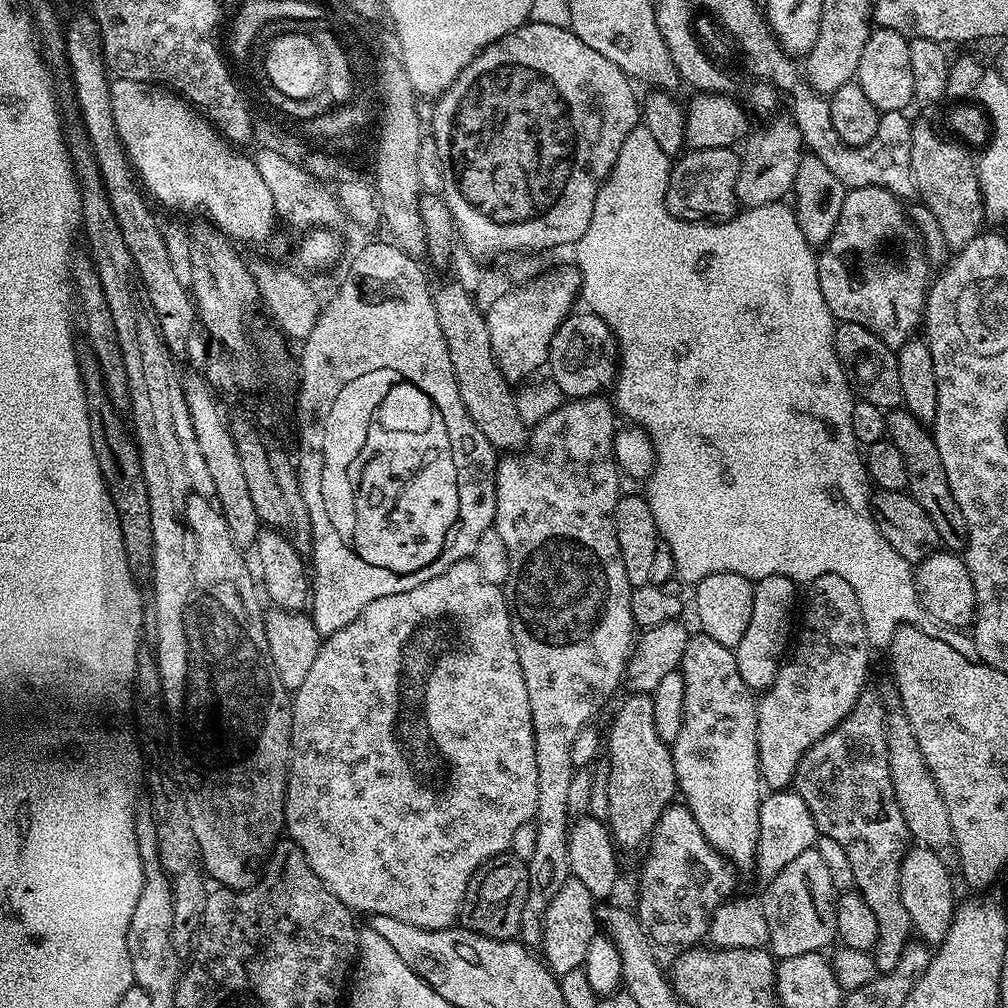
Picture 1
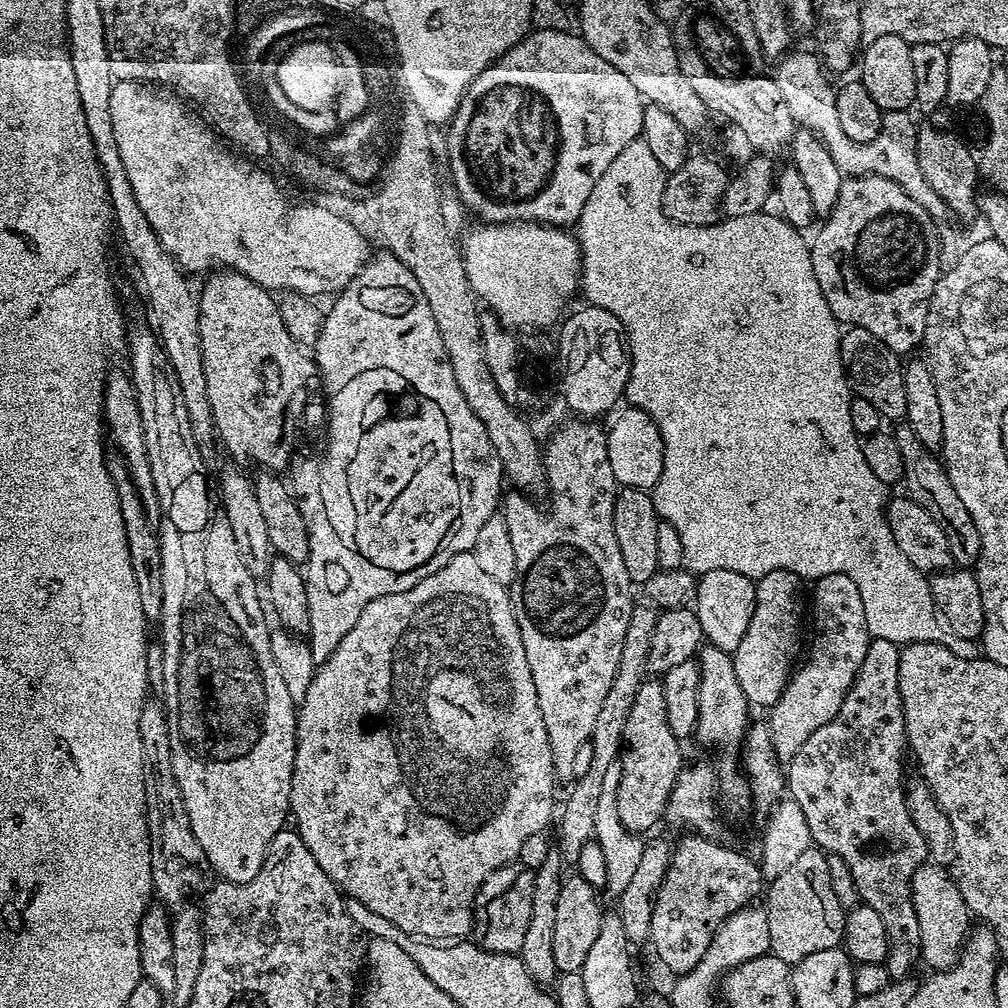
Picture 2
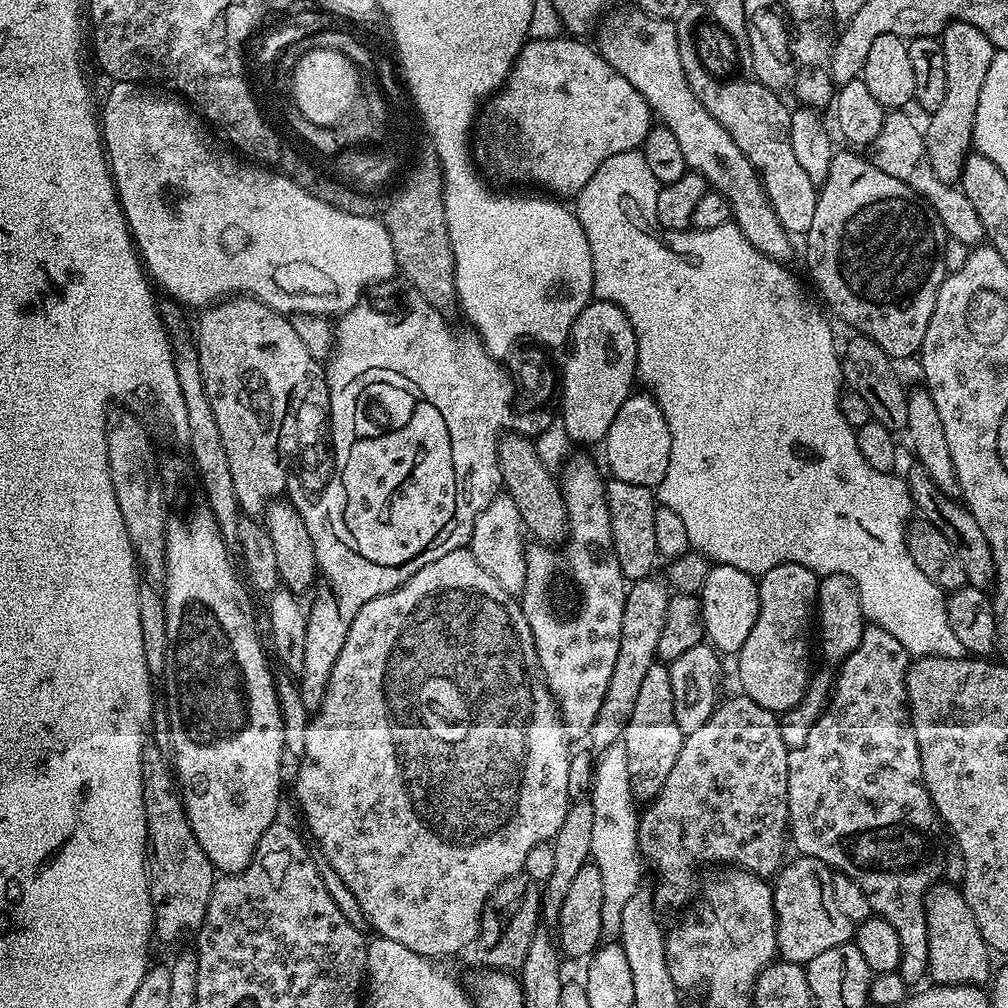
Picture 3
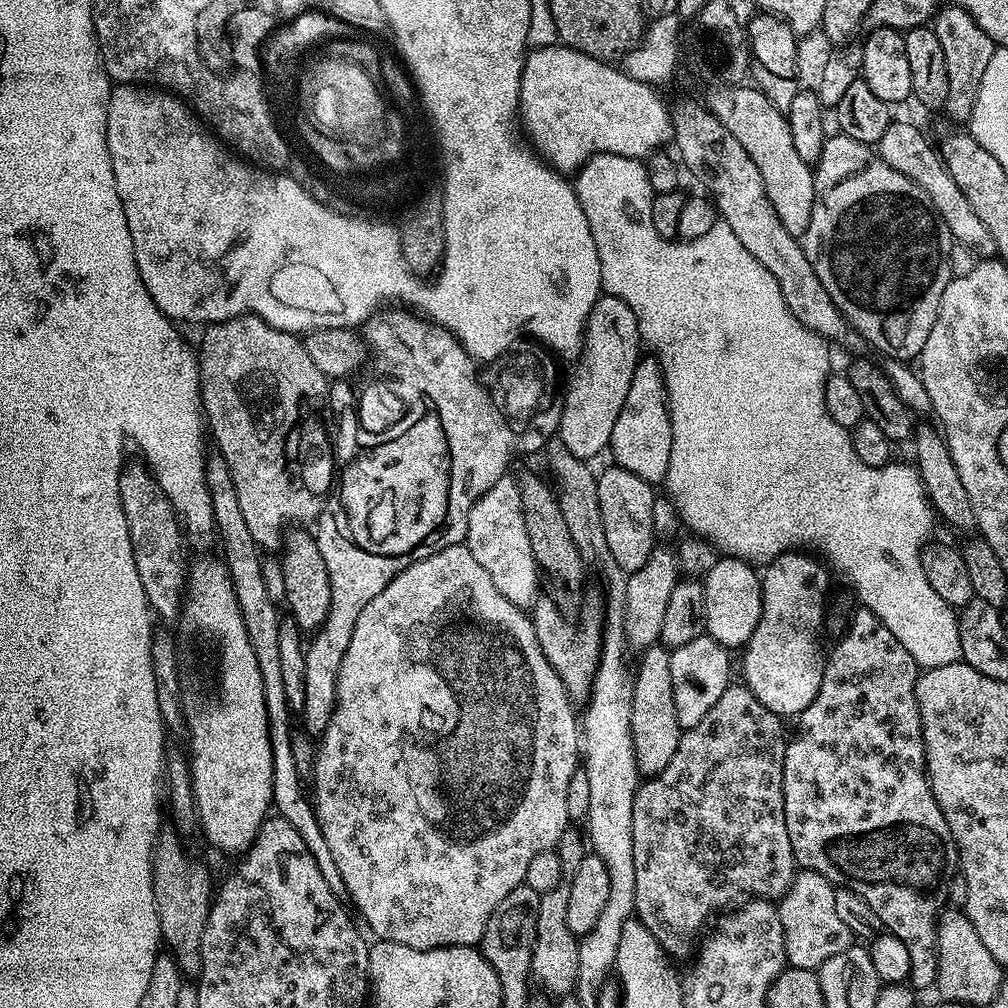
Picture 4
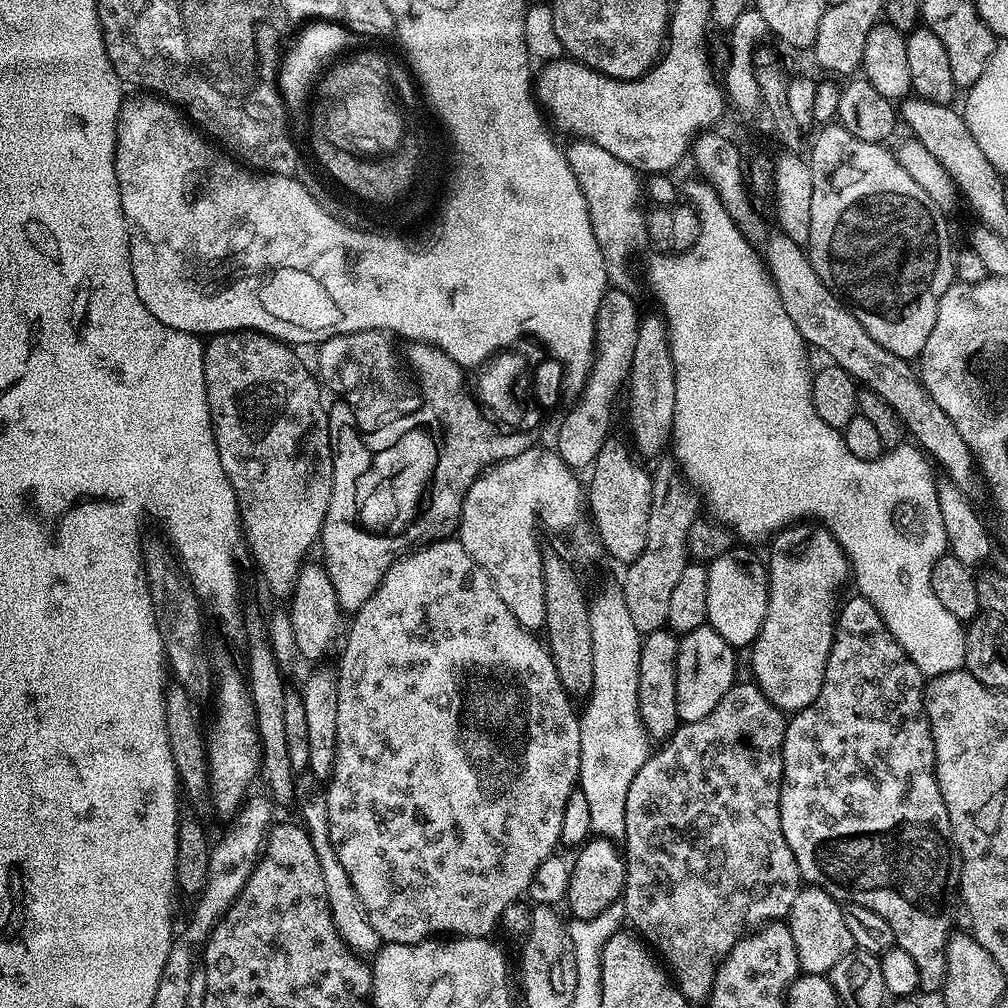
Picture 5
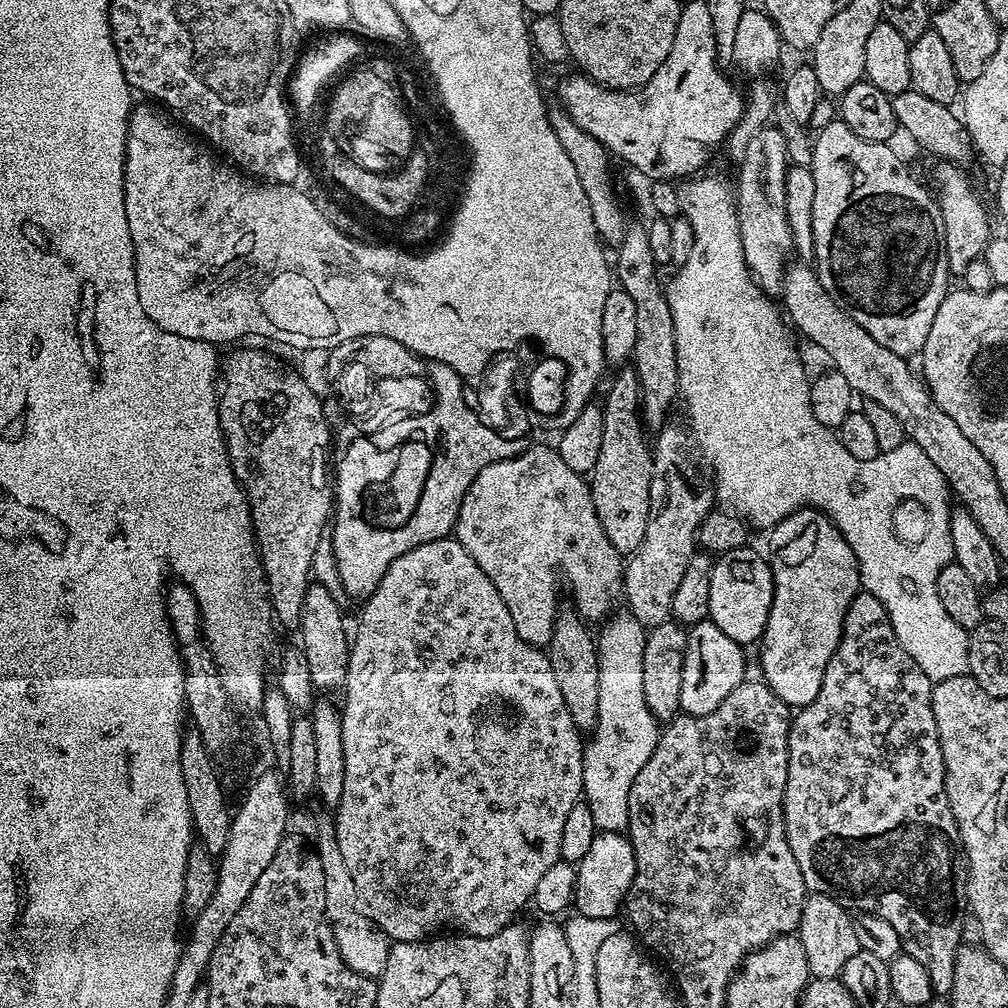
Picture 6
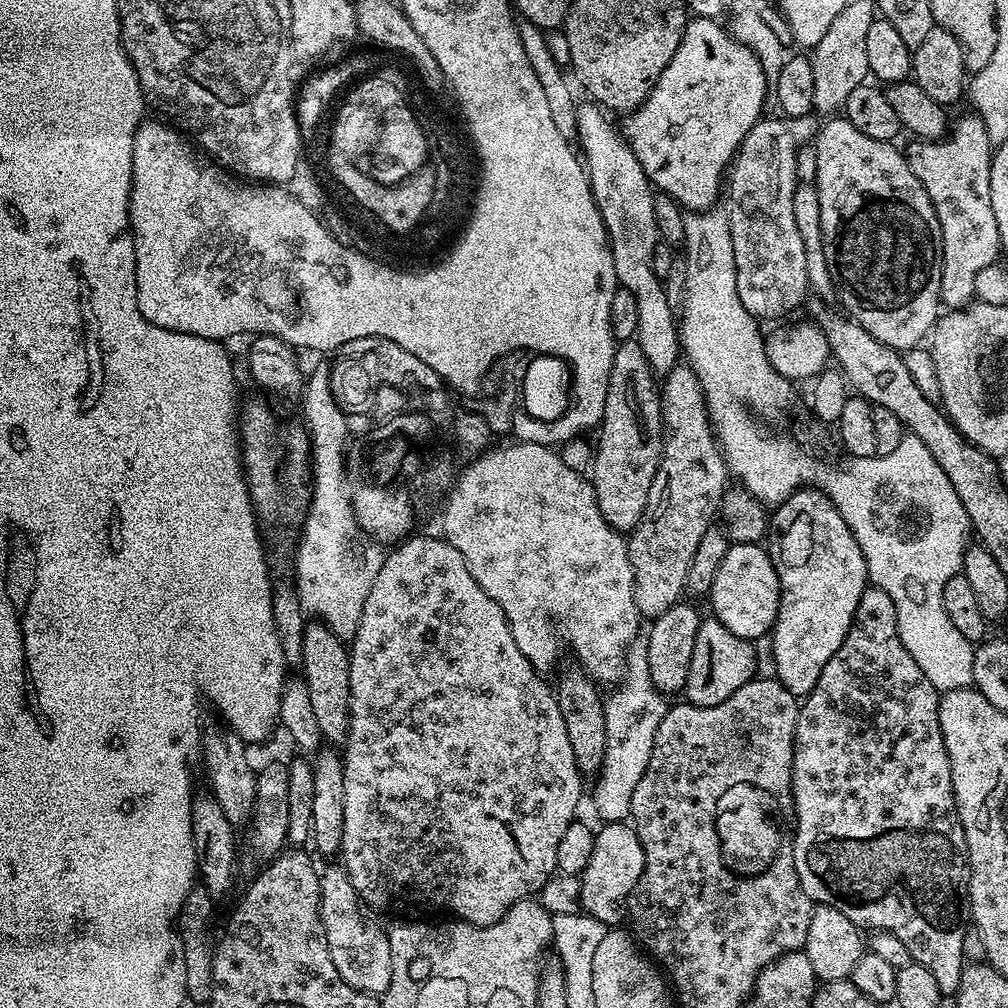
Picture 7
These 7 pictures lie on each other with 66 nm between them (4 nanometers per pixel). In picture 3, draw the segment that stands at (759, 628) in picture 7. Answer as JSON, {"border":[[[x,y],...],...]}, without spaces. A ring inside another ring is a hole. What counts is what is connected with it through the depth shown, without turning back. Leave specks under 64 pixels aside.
{"border":[[[718,564],[709,567],[706,582],[698,593],[704,619],[704,635],[721,654],[739,653],[742,642],[746,642],[750,630],[754,630],[754,618],[758,618],[758,590],[760,585],[757,577],[749,572],[734,570],[734,566]]]}

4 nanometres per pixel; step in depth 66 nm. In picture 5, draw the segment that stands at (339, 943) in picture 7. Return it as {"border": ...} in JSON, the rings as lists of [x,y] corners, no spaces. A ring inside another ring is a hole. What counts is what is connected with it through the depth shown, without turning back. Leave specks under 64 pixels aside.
{"border":[[[309,769],[297,773],[295,778],[295,807],[300,810],[299,819],[303,824],[305,832],[314,846],[314,852],[318,857],[319,866],[322,869],[323,882],[326,883],[327,901],[330,902],[331,916],[334,918],[335,928],[340,937],[347,942],[348,947],[360,954],[375,953],[382,944],[380,935],[370,926],[369,920],[364,912],[361,900],[350,882],[349,874],[338,860],[338,854],[334,851],[333,843],[329,836],[329,811],[325,796],[325,783],[317,778]]]}

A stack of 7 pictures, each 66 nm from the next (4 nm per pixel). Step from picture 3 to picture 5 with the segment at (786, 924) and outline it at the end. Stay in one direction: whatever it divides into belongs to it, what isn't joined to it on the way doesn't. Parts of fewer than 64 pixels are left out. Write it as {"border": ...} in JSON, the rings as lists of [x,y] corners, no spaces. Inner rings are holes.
{"border":[[[815,886],[801,887],[798,898],[794,898],[794,906],[786,917],[790,934],[794,934],[801,973],[809,972],[819,976],[831,973],[834,965],[854,951],[853,940],[843,914],[841,901],[834,899],[826,890]]]}

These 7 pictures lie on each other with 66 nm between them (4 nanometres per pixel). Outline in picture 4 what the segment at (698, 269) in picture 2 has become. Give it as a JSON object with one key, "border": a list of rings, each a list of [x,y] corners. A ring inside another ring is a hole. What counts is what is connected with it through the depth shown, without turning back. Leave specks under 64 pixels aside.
{"border":[[[597,152],[596,155],[583,164],[574,176],[574,187],[580,197],[582,214],[586,214],[586,222],[590,222],[590,234],[594,234],[594,246],[598,246],[598,262],[600,263],[600,286],[609,296],[617,296],[634,310],[634,318],[638,318],[638,330],[643,347],[655,356],[664,375],[664,389],[668,395],[668,413],[672,423],[672,445],[670,446],[670,466],[666,489],[672,495],[684,524],[695,535],[709,540],[716,551],[724,556],[737,556],[739,560],[747,560],[753,566],[767,566],[777,560],[783,552],[793,550],[815,550],[833,569],[845,572],[856,587],[859,603],[877,616],[906,646],[910,658],[921,669],[934,666],[950,666],[961,663],[960,655],[960,622],[952,605],[938,598],[930,582],[926,582],[926,570],[922,570],[920,553],[933,539],[932,520],[934,509],[920,481],[919,471],[912,470],[909,476],[895,476],[891,467],[875,468],[866,466],[858,454],[854,454],[852,437],[849,429],[838,426],[834,418],[826,410],[826,382],[830,375],[828,369],[828,348],[823,336],[811,332],[794,314],[790,314],[790,306],[786,306],[786,298],[782,298],[782,290],[778,290],[778,282],[738,238],[734,238],[734,230],[722,222],[717,222],[702,234],[702,238],[682,240],[660,236],[652,225],[653,190],[648,181],[648,169],[643,159],[634,156],[619,156]]]}

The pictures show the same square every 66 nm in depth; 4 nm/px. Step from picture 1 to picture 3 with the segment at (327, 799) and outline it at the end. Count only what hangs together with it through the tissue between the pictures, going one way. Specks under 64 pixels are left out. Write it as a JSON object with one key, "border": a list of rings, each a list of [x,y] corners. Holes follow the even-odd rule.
{"border":[[[459,548],[459,549],[458,549],[458,550],[450,550],[450,554],[445,554],[445,556],[444,556],[444,557],[442,557],[442,558],[438,558],[438,562],[430,562],[430,566],[422,566],[422,570],[418,570],[418,574],[414,574],[414,575],[413,575],[413,576],[411,576],[411,578],[409,578],[409,580],[408,580],[408,581],[407,581],[407,582],[405,582],[405,583],[404,583],[404,584],[403,584],[403,585],[402,585],[402,586],[398,586],[398,587],[397,587],[397,588],[395,588],[395,589],[394,589],[394,591],[392,591],[392,592],[387,592],[387,593],[386,593],[386,594],[382,594],[382,595],[381,595],[381,596],[380,596],[380,597],[378,597],[378,598],[370,598],[370,602],[366,602],[366,606],[362,606],[362,610],[358,610],[358,614],[356,614],[356,615],[355,615],[355,617],[354,617],[354,620],[353,620],[353,622],[352,622],[352,623],[351,623],[351,625],[350,625],[350,634],[346,634],[346,642],[345,642],[345,645],[344,645],[344,646],[342,646],[342,652],[341,652],[341,653],[340,653],[340,654],[339,654],[339,655],[338,655],[338,660],[337,660],[337,661],[336,661],[336,662],[334,662],[334,668],[333,668],[333,669],[332,669],[332,671],[331,671],[331,673],[330,673],[330,678],[329,678],[329,684],[328,684],[328,685],[327,685],[327,686],[326,686],[326,690],[325,690],[325,696],[324,696],[324,697],[323,697],[323,698],[322,698],[322,700],[321,700],[321,704],[320,704],[320,707],[319,707],[319,708],[317,708],[317,710],[315,710],[315,711],[313,711],[313,712],[312,712],[312,713],[311,713],[311,716],[310,716],[310,719],[309,719],[309,722],[308,722],[308,729],[307,729],[307,730],[306,730],[306,740],[305,740],[305,741],[304,741],[304,742],[303,742],[303,744],[302,744],[302,747],[303,747],[303,750],[304,750],[304,756],[303,756],[303,757],[301,757],[301,758],[300,758],[300,759],[299,759],[299,760],[298,760],[298,766],[300,766],[300,769],[298,769],[298,770],[297,770],[297,772],[296,772],[296,800],[297,800],[297,802],[298,802],[298,803],[300,803],[300,812],[301,812],[301,814],[302,814],[302,815],[304,815],[304,824],[305,824],[305,826],[306,826],[306,827],[308,827],[308,832],[309,832],[309,833],[308,833],[308,832],[307,832],[307,835],[308,835],[308,836],[309,836],[309,837],[311,837],[311,836],[310,836],[310,835],[312,835],[312,836],[313,836],[313,838],[314,838],[314,839],[316,839],[316,844],[317,844],[317,846],[318,846],[318,847],[320,847],[320,849],[318,849],[318,852],[319,852],[319,855],[321,855],[321,856],[324,856],[324,857],[325,857],[325,858],[326,858],[326,862],[330,862],[330,866],[334,866],[334,870],[335,870],[335,872],[336,872],[336,873],[338,873],[338,878],[342,878],[342,882],[343,882],[343,883],[344,883],[344,885],[346,885],[346,886],[347,886],[347,888],[348,888],[348,889],[349,889],[349,890],[350,890],[350,894],[354,894],[354,898],[358,898],[358,906],[362,906],[362,910],[363,910],[363,911],[364,911],[364,914],[365,914],[365,916],[367,916],[367,917],[368,917],[368,923],[369,923],[369,925],[371,925],[371,927],[372,927],[372,928],[373,928],[373,929],[374,929],[374,928],[375,928],[375,927],[376,927],[376,928],[380,928],[380,929],[376,929],[376,930],[378,930],[378,932],[379,932],[379,935],[382,935],[382,936],[385,936],[385,937],[386,937],[386,938],[390,938],[390,939],[391,939],[391,940],[393,940],[393,941],[394,941],[394,942],[402,942],[402,946],[406,946],[406,947],[407,947],[407,948],[409,948],[409,949],[410,949],[410,950],[414,950],[414,951],[415,951],[415,952],[417,952],[417,953],[418,953],[418,955],[419,955],[419,956],[426,956],[426,957],[429,957],[429,958],[437,958],[437,957],[436,957],[436,956],[452,956],[452,955],[454,955],[454,954],[455,954],[455,952],[460,952],[460,951],[462,951],[462,950],[463,950],[463,948],[468,948],[468,949],[471,949],[471,948],[472,948],[472,947],[473,947],[473,945],[475,945],[475,943],[476,943],[476,937],[477,937],[477,936],[478,936],[478,934],[479,934],[479,926],[480,926],[480,919],[481,919],[481,918],[482,918],[482,914],[483,914],[483,908],[484,908],[484,904],[485,904],[485,903],[486,903],[486,902],[487,902],[487,900],[488,900],[488,899],[490,899],[490,898],[491,898],[491,896],[492,896],[492,893],[493,893],[493,892],[495,892],[495,891],[496,891],[496,889],[497,889],[497,888],[498,888],[498,887],[499,887],[499,885],[500,885],[500,884],[502,884],[502,883],[504,883],[504,882],[506,882],[506,881],[507,881],[507,880],[508,880],[508,879],[510,879],[510,878],[511,878],[511,877],[512,877],[512,876],[519,876],[519,875],[521,875],[521,873],[523,873],[523,870],[524,870],[524,863],[525,863],[525,862],[526,862],[526,854],[530,854],[530,850],[534,850],[534,846],[538,846],[538,845],[539,845],[539,844],[547,844],[547,843],[549,843],[549,841],[551,841],[551,839],[552,839],[552,837],[553,837],[553,836],[556,836],[556,835],[557,835],[557,834],[558,834],[558,826],[562,826],[562,818],[566,818],[566,814],[567,814],[567,813],[568,813],[568,805],[569,805],[569,803],[570,803],[570,797],[569,797],[569,795],[568,795],[568,775],[569,775],[569,774],[570,774],[570,758],[571,758],[571,757],[572,757],[572,752],[571,752],[571,751],[570,751],[570,747],[569,747],[569,748],[568,748],[568,739],[570,739],[570,733],[569,733],[569,731],[568,731],[568,729],[567,729],[567,728],[565,728],[565,726],[564,726],[564,721],[563,721],[563,720],[561,720],[561,719],[560,719],[560,714],[559,714],[559,711],[558,711],[558,709],[557,709],[557,706],[556,706],[556,700],[555,700],[555,698],[554,698],[554,697],[552,697],[552,691],[550,691],[550,690],[549,690],[549,689],[548,689],[548,686],[547,686],[547,684],[545,684],[545,683],[544,683],[544,678],[543,678],[543,676],[541,676],[541,675],[540,675],[540,663],[539,663],[539,662],[538,662],[538,661],[536,661],[536,647],[535,647],[535,646],[534,646],[534,642],[533,642],[533,641],[532,641],[532,631],[531,631],[531,630],[530,630],[530,626],[529,626],[529,625],[528,625],[528,623],[527,623],[527,622],[526,622],[526,614],[522,614],[522,610],[521,610],[521,609],[520,609],[520,601],[519,601],[519,599],[517,599],[517,597],[516,597],[516,596],[515,596],[515,595],[513,595],[513,593],[511,593],[511,592],[507,592],[507,591],[506,591],[506,590],[502,590],[502,586],[498,586],[498,582],[494,582],[494,578],[493,578],[493,577],[492,577],[492,576],[491,576],[491,575],[490,575],[490,574],[486,574],[486,570],[482,570],[482,566],[478,566],[478,558],[474,558],[474,554],[473,554],[473,553],[472,553],[472,551],[470,551],[470,550],[469,550],[469,549],[468,549],[468,548]]]}

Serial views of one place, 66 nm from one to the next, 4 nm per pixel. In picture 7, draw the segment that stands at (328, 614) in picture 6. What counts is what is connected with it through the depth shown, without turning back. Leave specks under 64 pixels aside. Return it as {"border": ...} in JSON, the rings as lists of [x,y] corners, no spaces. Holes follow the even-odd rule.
{"border":[[[312,622],[304,629],[302,642],[302,679],[309,688],[311,705],[318,720],[318,730],[329,745],[347,741],[350,726],[350,648],[323,622]]]}

